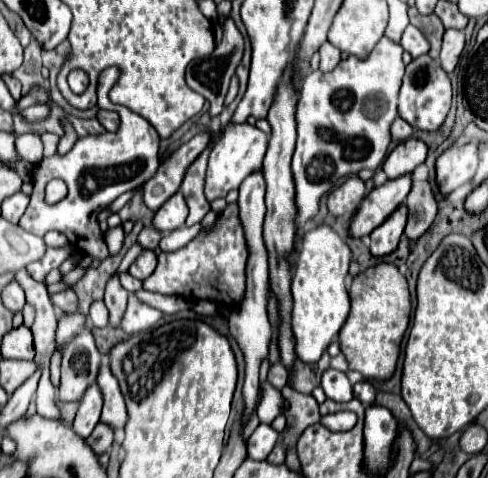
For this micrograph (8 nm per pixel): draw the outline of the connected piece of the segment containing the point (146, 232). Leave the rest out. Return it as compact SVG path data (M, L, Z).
M144 227L142 231L140 231L140 235L138 235L138 243L144 247L144 249L156 249L158 247L158 243L160 243L160 239L162 239L162 231L158 231L156 227Z

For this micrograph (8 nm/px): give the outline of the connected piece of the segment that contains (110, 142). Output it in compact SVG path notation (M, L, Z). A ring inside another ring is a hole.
M109 67L100 74L98 107L116 111L120 115L120 129L116 133L80 137L66 155L56 153L52 157L44 157L40 163L34 165L32 171L34 193L26 213L20 219L20 225L34 235L46 235L48 231L64 233L74 249L100 261L106 259L110 253L98 223L98 213L108 209L110 203L118 199L122 193L138 189L142 183L146 183L160 165L158 153L160 137L157 131L152 129L152 125L144 117L138 117L128 107L114 104L109 99L109 91L119 76L120 70L117 67ZM52 179L62 179L68 185L68 195L56 205L48 205L44 201L44 187Z

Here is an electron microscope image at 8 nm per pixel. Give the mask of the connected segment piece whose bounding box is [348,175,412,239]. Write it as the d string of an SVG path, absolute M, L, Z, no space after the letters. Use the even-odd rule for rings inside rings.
M404 175L392 181L386 181L384 185L370 191L370 195L362 201L356 215L350 219L350 237L366 237L370 235L378 225L384 223L384 219L406 199L412 185L412 177Z

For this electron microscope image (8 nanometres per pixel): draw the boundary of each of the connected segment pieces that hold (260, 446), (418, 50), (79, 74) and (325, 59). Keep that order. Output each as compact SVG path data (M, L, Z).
M260 423L260 425L256 427L256 431L250 435L250 439L246 441L248 457L250 457L250 459L256 459L256 461L264 461L264 459L268 457L268 453L274 449L278 437L280 437L280 435L278 435L270 425Z
M412 25L406 27L400 45L404 47L404 51L408 51L408 53L412 55L412 59L416 59L416 57L420 57L420 55L426 55L428 49L430 49L430 43L428 43L426 37L422 35L422 31L416 29L416 27L412 27Z
M72 71L68 77L68 83L74 93L82 93L88 87L88 77L84 71Z
M332 43L320 47L320 71L332 71L340 63L340 51Z

